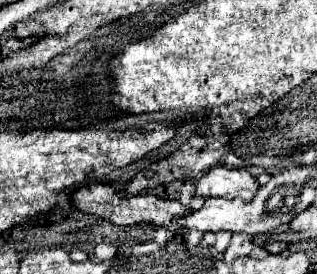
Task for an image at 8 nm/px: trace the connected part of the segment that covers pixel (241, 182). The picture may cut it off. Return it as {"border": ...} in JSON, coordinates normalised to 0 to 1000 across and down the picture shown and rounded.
{"border":[[[678,609],[653,639],[640,639],[621,661],[615,712],[603,719],[596,763],[634,763],[647,726],[659,719],[703,719],[703,726],[741,726],[760,719],[773,734],[792,734],[804,719],[817,675],[785,639],[779,617],[722,617],[722,609]]]}

